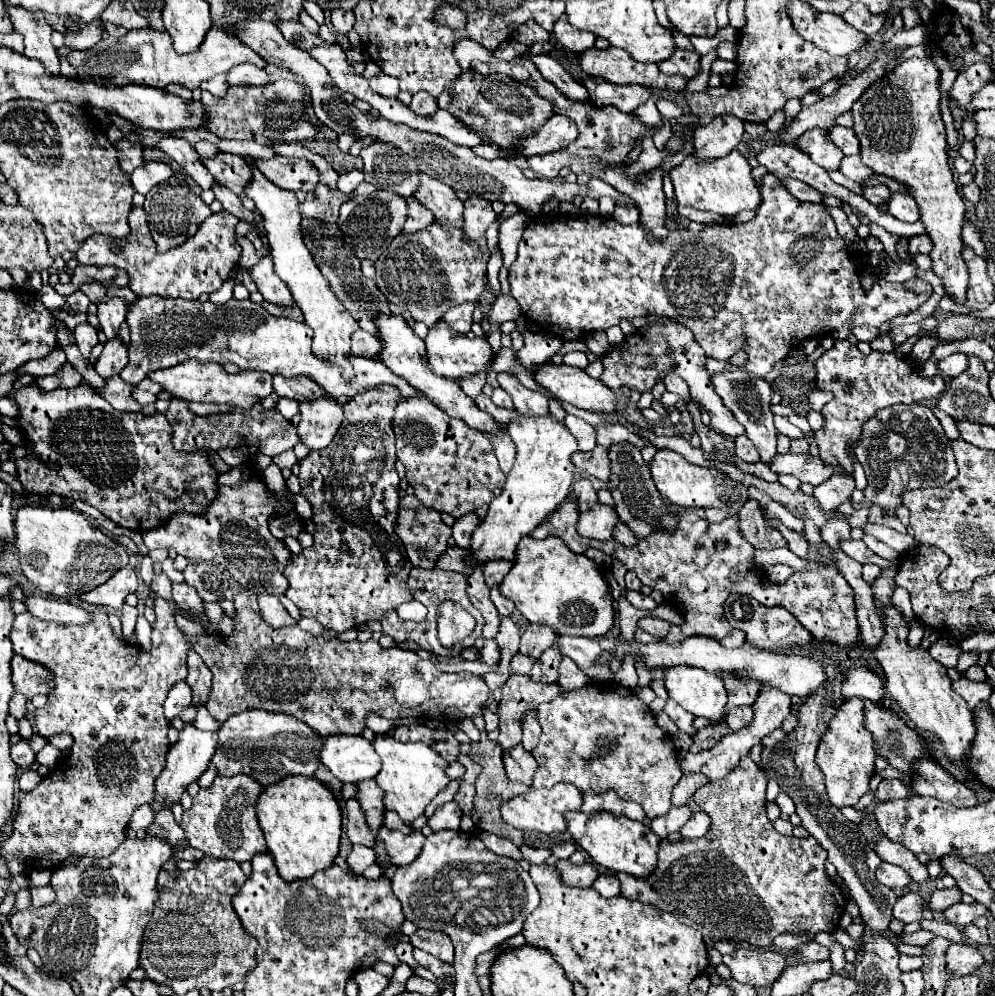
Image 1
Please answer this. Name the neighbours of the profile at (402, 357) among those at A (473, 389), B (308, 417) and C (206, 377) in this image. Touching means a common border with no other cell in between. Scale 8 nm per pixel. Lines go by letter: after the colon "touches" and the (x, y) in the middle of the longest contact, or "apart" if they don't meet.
A: touches (464, 390)
B: apart
C: apart

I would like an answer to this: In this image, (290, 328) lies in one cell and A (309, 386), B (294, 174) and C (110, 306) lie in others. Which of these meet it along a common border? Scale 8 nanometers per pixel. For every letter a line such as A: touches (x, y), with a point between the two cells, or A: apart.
A: touches (303, 375)
B: apart
C: touches (126, 312)

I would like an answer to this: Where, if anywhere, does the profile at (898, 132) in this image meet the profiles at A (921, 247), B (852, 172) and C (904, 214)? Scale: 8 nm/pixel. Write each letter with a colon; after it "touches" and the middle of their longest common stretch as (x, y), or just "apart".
A: touches (932, 243)
B: touches (866, 165)
C: touches (917, 204)

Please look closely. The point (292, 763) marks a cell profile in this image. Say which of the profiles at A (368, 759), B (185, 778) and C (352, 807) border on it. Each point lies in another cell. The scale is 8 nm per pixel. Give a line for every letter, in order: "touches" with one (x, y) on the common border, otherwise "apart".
A: touches (321, 750)
B: touches (216, 745)
C: apart

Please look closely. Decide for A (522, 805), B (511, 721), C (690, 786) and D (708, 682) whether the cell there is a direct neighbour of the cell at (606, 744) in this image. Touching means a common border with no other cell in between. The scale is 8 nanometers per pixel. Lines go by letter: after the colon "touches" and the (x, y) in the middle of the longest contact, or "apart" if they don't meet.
A: touches (559, 783)
B: touches (547, 701)
C: touches (673, 787)
D: apart

